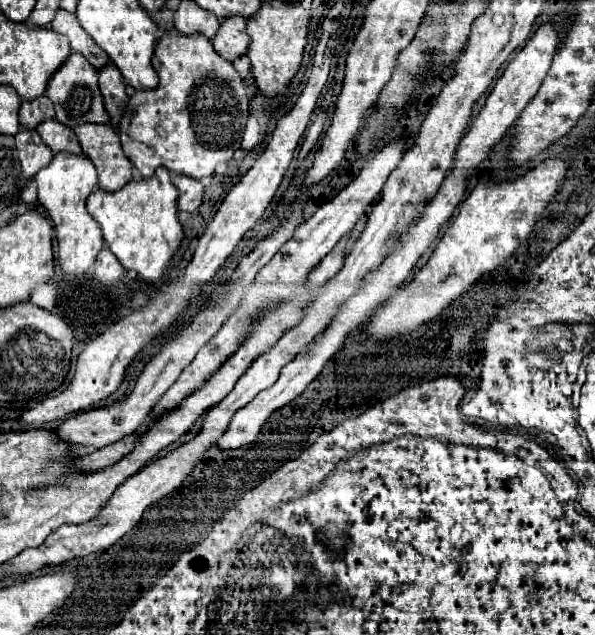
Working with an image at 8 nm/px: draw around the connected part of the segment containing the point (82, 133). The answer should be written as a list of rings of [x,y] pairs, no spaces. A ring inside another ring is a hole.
[[[84,123],[74,127],[82,151],[98,169],[98,185],[102,189],[120,189],[132,179],[132,163],[122,153],[118,133],[110,125]]]

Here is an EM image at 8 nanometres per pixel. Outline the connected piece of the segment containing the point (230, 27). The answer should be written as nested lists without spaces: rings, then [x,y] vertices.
[[[238,15],[224,19],[212,39],[216,53],[228,61],[234,61],[236,57],[244,55],[248,49],[248,43],[250,43],[250,39],[246,33],[246,19],[238,17]]]

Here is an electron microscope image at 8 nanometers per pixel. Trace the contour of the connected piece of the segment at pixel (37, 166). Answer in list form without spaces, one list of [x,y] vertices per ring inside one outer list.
[[[22,127],[16,133],[16,149],[18,149],[18,159],[22,163],[22,173],[28,179],[32,179],[52,159],[52,151],[44,145],[44,141],[34,129]]]

